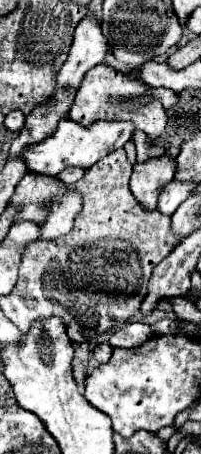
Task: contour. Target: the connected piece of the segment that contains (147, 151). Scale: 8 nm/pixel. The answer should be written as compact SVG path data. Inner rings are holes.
M135 131L133 143L135 143L135 149L137 149L137 163L149 161L151 157L161 157L161 155L165 155L165 149L163 149L157 141L147 141L147 135L145 135L145 133Z

